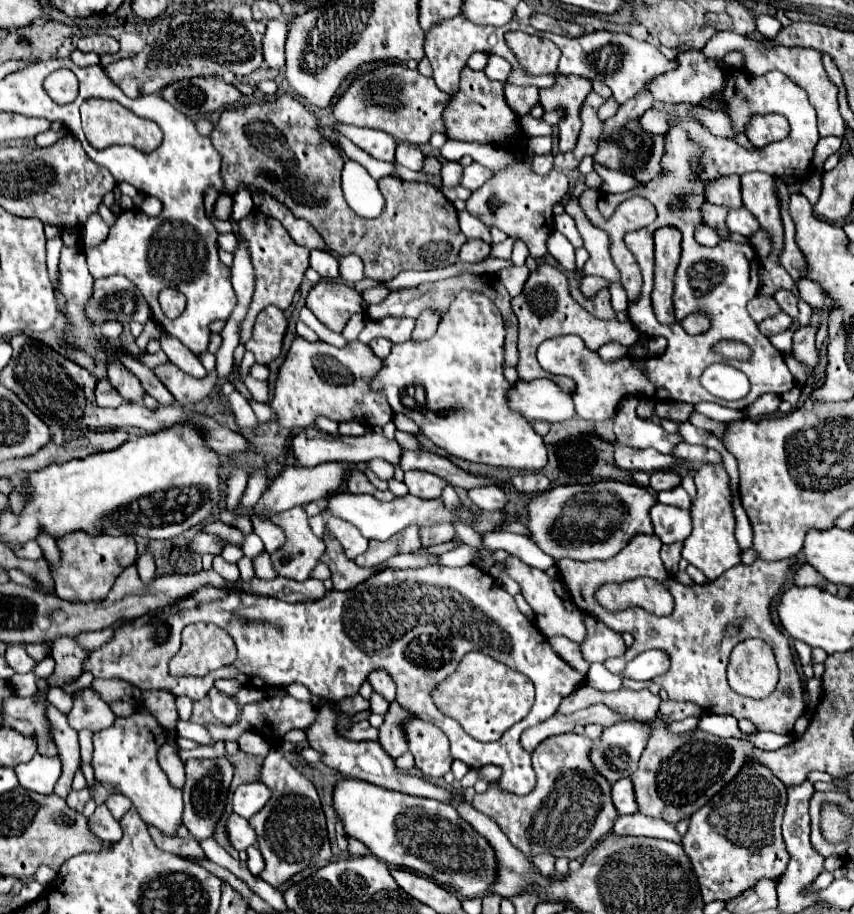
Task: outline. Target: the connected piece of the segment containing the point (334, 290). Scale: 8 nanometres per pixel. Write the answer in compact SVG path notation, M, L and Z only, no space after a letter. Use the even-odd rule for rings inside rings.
M319 282L307 296L307 308L335 332L341 332L355 312L365 310L363 296L343 282Z

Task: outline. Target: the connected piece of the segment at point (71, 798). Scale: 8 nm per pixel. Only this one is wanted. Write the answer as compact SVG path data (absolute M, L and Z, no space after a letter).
M83 788L83 790L79 790L79 792L71 790L65 802L69 804L69 808L73 808L73 810L77 810L77 812L83 812L85 804L89 802L89 798L91 798L91 796L89 796L89 790L87 790L87 788Z

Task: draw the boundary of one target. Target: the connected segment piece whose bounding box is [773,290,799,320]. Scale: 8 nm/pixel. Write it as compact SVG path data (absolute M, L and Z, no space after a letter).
M779 290L773 298L775 298L775 300L777 300L777 304L781 306L781 310L785 310L793 320L797 320L797 316L799 316L797 298L795 298L789 290Z

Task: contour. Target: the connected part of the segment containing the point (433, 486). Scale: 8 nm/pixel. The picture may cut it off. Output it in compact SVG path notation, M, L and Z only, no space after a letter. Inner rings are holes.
M405 472L405 484L409 494L419 498L439 498L447 482L435 474L427 472Z

